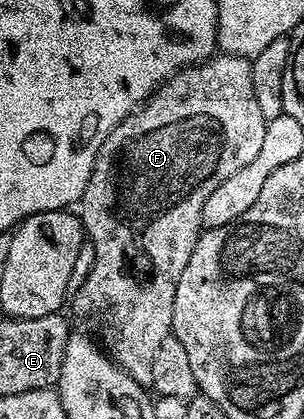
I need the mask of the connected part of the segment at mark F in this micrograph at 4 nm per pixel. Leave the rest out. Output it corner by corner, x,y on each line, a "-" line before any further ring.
219,52
216,55
216,58
215,56
208,57
206,62
196,62
194,66
183,67
179,73
168,78
139,109
132,112
125,120
121,120
117,128
109,132
109,136
105,136
105,144
101,144
101,152
97,152
95,167
89,176
89,184
81,199
83,229
90,246
95,249
95,259
85,284
81,289
74,291
69,307
71,306
72,312
88,326
86,329
101,339
101,346
107,357
129,376
133,376
133,380
137,380
145,387
150,387
153,380
153,359
157,356
157,347
161,345
161,340
165,340
171,334
173,296
177,296
177,280
181,280
181,272
185,272
185,264
189,264
189,256
193,256
193,248
197,244
199,235
205,229
203,224
205,200
213,196
213,188
217,188
217,184
229,180
233,172
241,172
241,168
245,168
245,164
249,164
249,160
257,156
257,151
265,140
267,119
261,116
261,108
257,108
257,96
253,96
250,61
236,54

